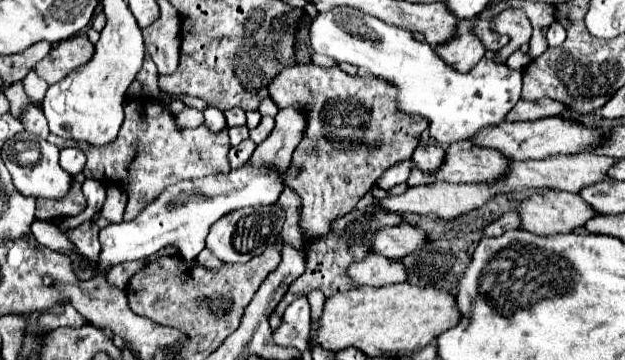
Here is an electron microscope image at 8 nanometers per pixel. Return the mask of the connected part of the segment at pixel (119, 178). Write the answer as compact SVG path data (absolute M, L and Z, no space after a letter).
M128 99L124 105L124 123L120 127L118 137L102 147L94 147L90 143L76 143L70 139L60 139L50 135L48 141L58 149L78 147L86 155L84 175L94 177L104 183L120 185L128 193L128 205L124 211L124 221L132 221L162 189L174 185L182 179L196 179L212 173L230 171L228 165L228 129L220 133L208 131L206 125L196 129L176 129L172 125L172 111L162 105L158 99Z

